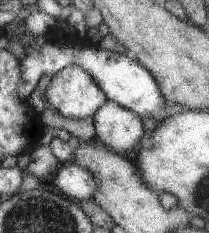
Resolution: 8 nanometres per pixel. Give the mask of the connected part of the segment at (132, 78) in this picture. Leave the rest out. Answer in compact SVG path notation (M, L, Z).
M47 30L42 35L36 35L33 42L24 47L25 57L21 60L22 78L19 88L19 95L25 101L32 96L32 90L40 83L40 80L52 78L65 67L74 65L86 69L97 80L108 99L132 109L141 117L152 116L155 120L163 121L167 119L164 115L166 105L171 105L165 99L165 94L161 91L161 86L154 78L154 75L138 60L134 55L96 48L95 46L80 46L78 42L69 42L68 38L72 34L64 34L60 41L50 41L50 32Z

